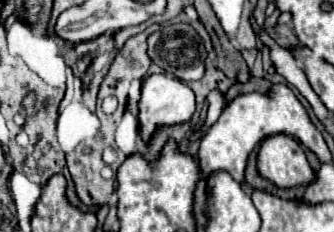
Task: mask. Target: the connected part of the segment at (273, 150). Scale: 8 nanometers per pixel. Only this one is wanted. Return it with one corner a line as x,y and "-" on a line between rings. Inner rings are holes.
274,134
260,142
258,172
278,188
314,184
318,174
308,164
304,148
288,134

